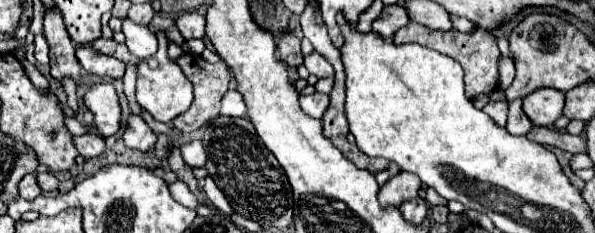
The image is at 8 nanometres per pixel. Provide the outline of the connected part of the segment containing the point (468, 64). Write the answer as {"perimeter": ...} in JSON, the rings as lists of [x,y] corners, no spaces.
{"perimeter":[[[409,22],[405,28],[401,28],[397,32],[397,36],[393,38],[395,44],[407,44],[407,42],[417,42],[423,44],[431,50],[437,50],[445,56],[451,56],[453,60],[457,60],[463,70],[465,70],[465,94],[467,98],[475,98],[479,94],[491,94],[497,88],[497,60],[499,60],[499,48],[495,44],[495,36],[489,30],[483,30],[479,26],[475,26],[473,32],[463,34],[457,30],[449,30],[449,32],[437,32],[437,30],[429,30],[423,24],[417,22]]]}

